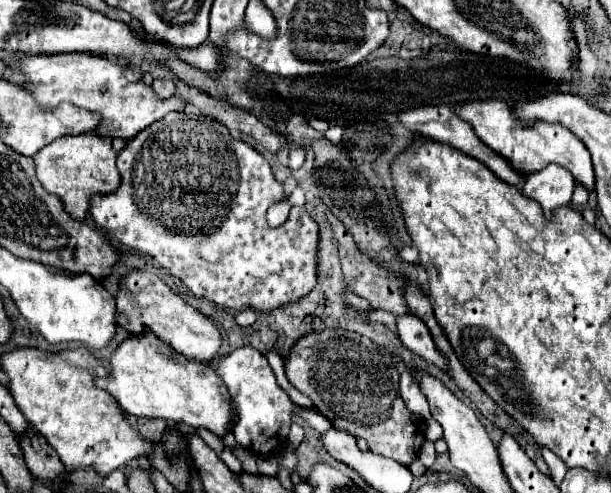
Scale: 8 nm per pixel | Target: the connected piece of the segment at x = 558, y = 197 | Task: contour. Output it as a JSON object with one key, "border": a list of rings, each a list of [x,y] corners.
{"border":[[[548,165],[524,181],[522,193],[542,207],[544,217],[552,217],[558,207],[566,207],[570,203],[574,193],[574,179],[564,167]]]}

